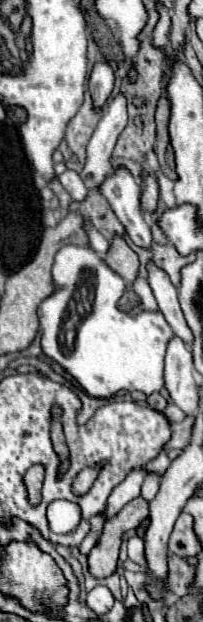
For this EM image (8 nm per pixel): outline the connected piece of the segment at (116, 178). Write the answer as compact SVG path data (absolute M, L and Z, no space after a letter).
M117 167L115 173L99 187L101 195L109 201L113 213L123 223L127 237L141 249L151 249L151 229L141 213L141 187L125 167Z

